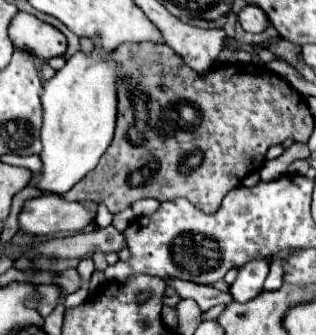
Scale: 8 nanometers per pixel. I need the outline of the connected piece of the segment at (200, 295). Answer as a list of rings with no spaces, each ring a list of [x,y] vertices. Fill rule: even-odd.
[[[167,279],[167,285],[173,287],[183,299],[187,299],[187,297],[195,299],[203,311],[207,311],[213,305],[229,305],[233,301],[231,293],[223,293],[209,285],[197,285],[197,283],[189,283],[189,281],[181,281],[181,279]]]

